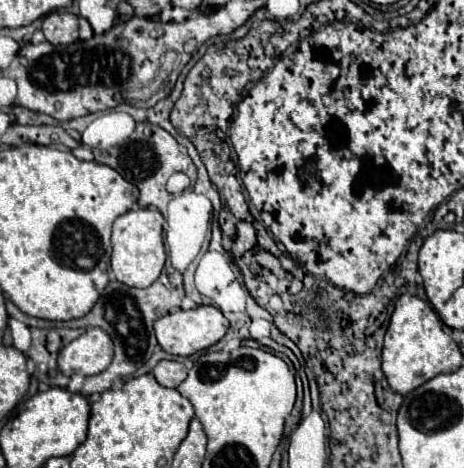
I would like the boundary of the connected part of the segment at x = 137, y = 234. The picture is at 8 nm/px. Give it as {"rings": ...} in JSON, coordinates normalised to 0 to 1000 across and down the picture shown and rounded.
{"rings":[[[291,442],[269,459],[252,464],[244,476],[244,545],[239,575],[252,600],[278,613],[321,613],[347,583],[356,566],[356,528],[351,528],[351,459],[330,447]]]}

